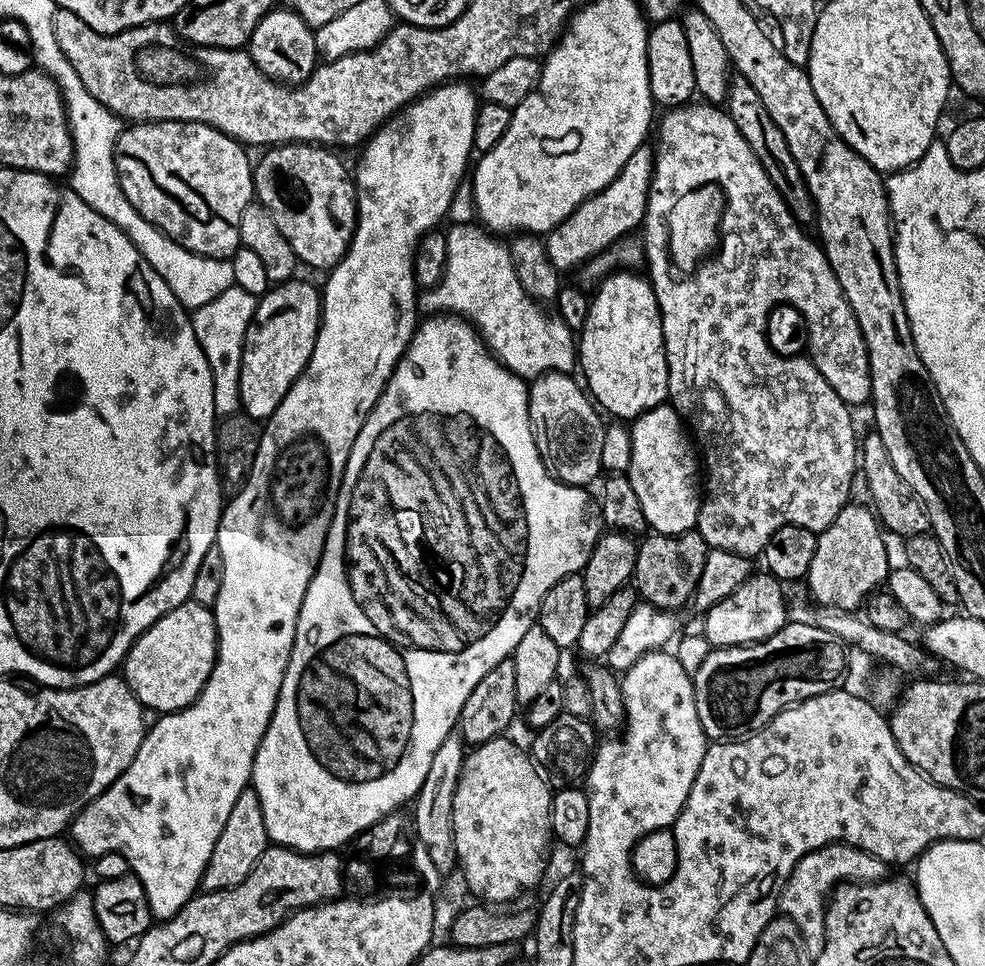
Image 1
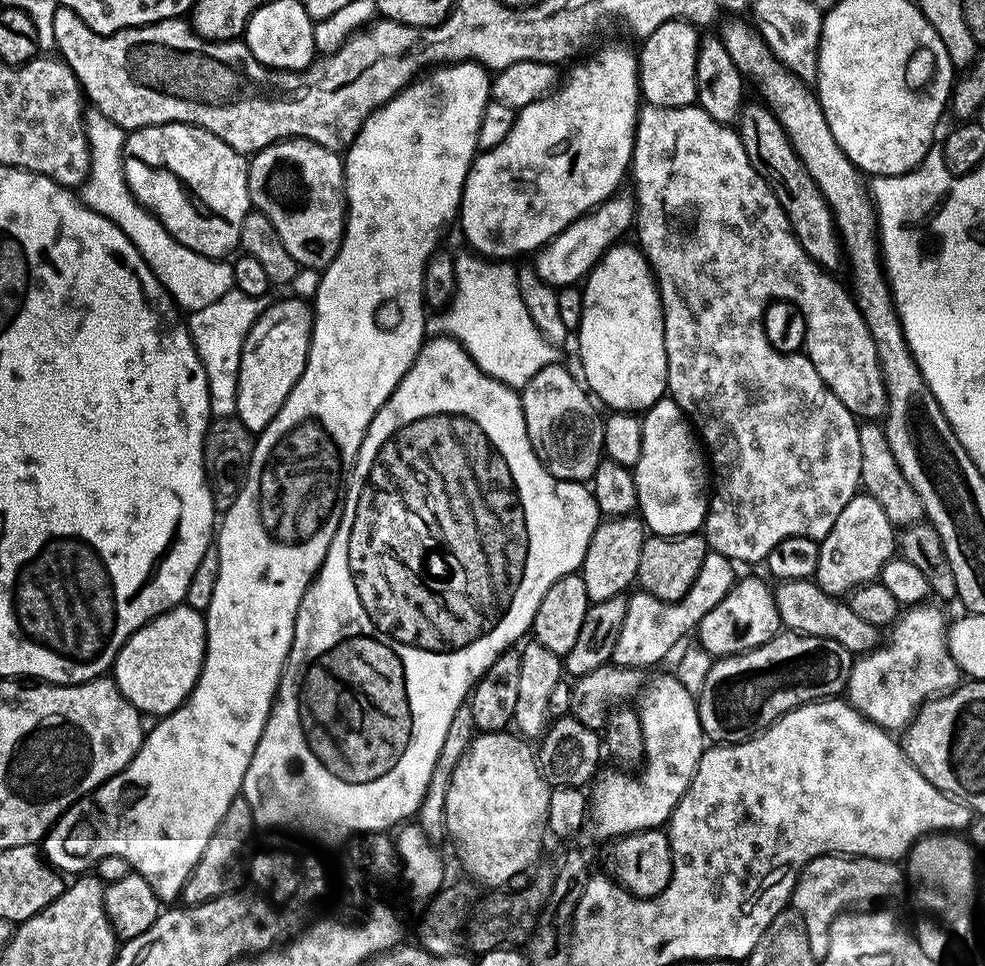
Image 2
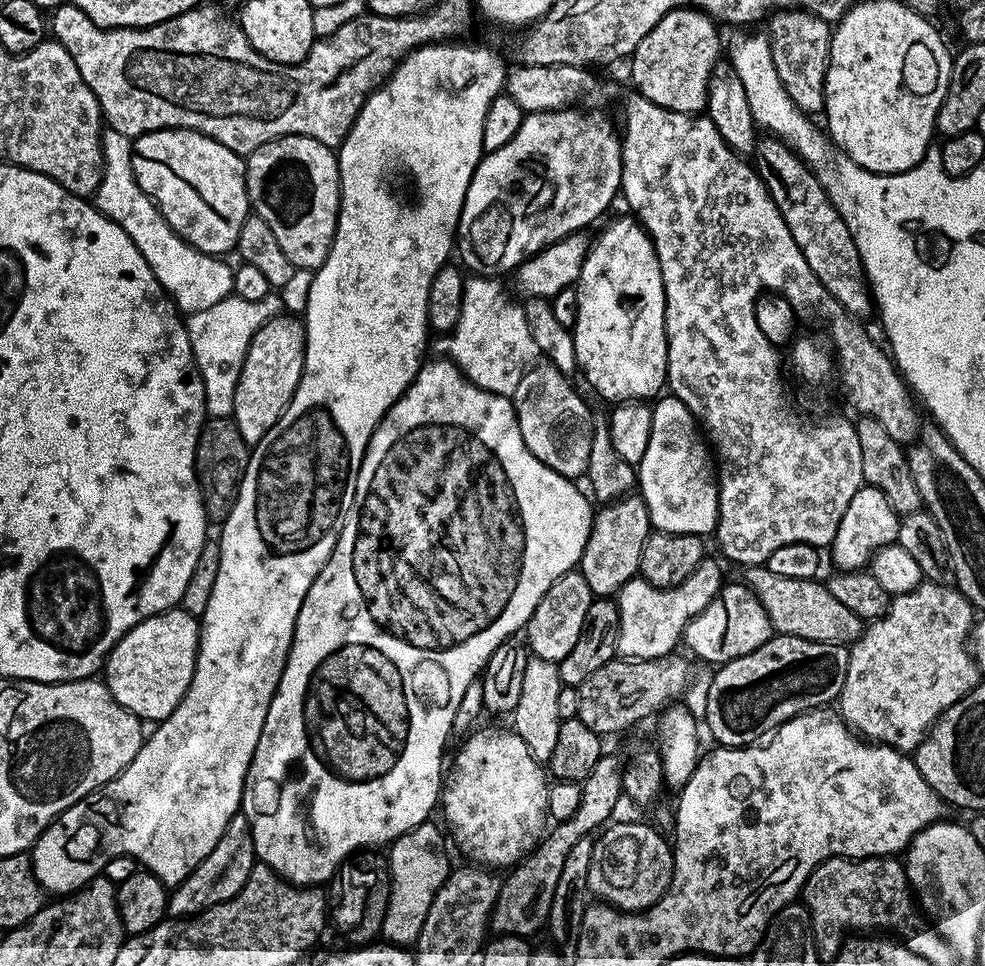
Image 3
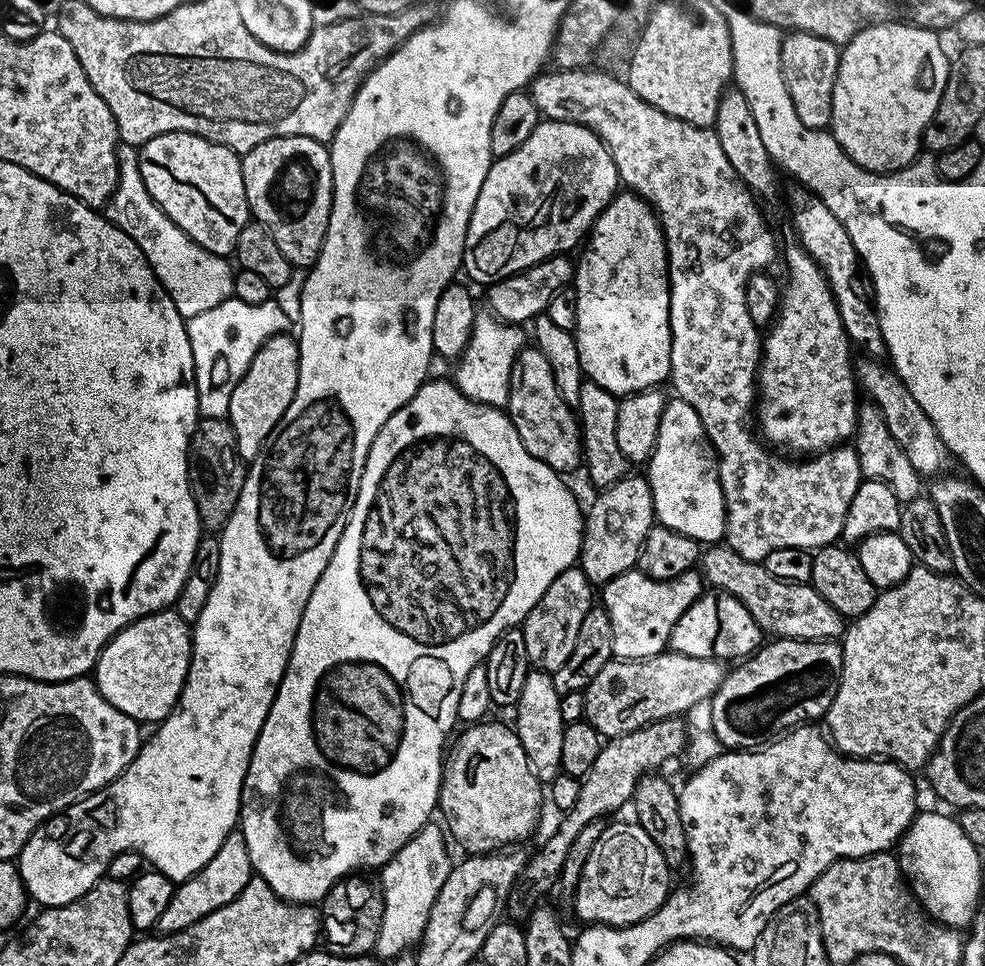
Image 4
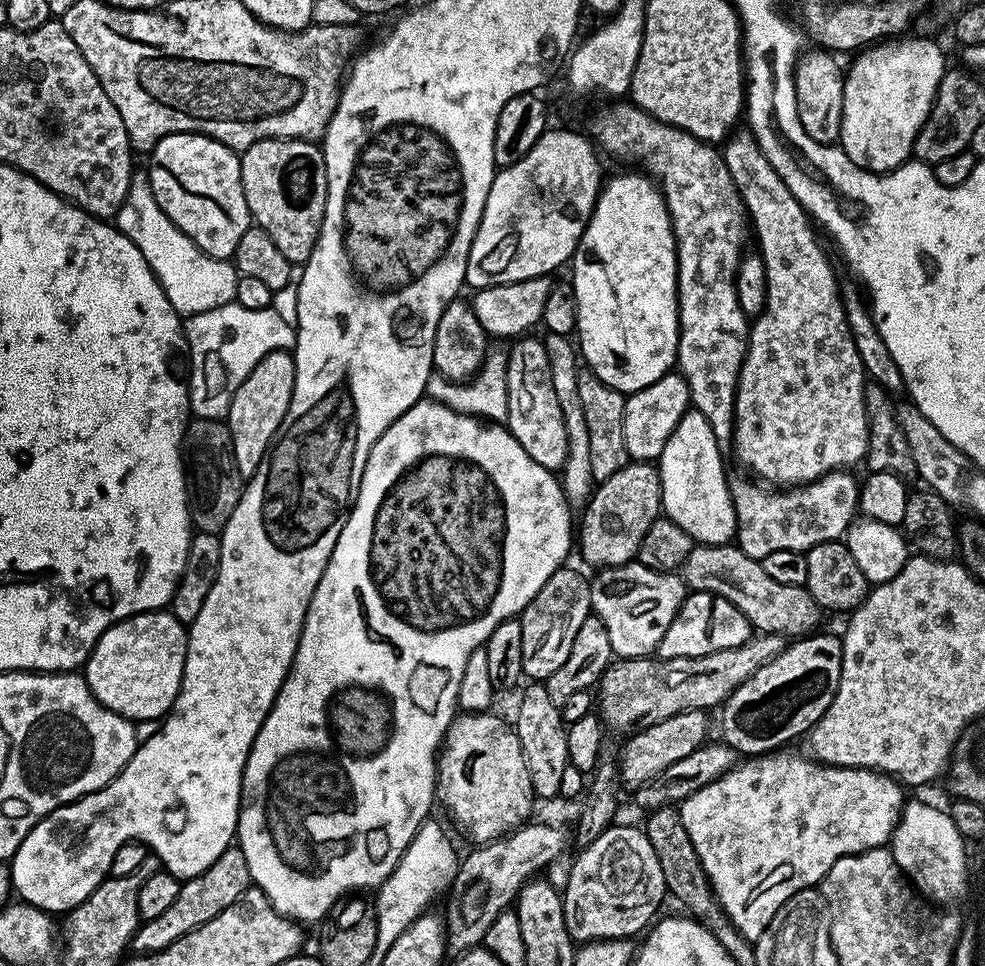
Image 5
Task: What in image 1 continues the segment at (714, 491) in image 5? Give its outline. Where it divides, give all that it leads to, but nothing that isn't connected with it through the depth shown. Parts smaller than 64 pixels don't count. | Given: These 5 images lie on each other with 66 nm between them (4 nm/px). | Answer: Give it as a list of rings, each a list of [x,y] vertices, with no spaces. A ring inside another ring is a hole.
[[[665,402],[635,417],[630,431],[632,457],[626,475],[634,486],[634,494],[638,494],[638,502],[642,502],[642,514],[646,514],[648,528],[661,536],[693,531],[700,513],[702,476],[684,421],[671,403]]]

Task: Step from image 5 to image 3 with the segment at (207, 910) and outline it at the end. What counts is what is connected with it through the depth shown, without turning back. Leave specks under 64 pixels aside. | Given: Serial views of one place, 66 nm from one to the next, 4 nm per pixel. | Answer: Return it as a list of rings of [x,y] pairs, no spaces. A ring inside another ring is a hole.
[[[237,814],[226,826],[222,838],[218,838],[214,850],[206,854],[204,861],[181,884],[171,889],[168,912],[176,918],[187,918],[234,898],[242,890],[242,886],[246,886],[252,865],[257,863],[257,860],[252,827],[243,814]]]

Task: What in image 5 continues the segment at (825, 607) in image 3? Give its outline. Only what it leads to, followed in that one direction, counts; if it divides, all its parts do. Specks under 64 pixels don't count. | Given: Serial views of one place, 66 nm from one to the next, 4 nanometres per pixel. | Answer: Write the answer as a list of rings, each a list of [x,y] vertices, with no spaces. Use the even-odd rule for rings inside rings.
[[[699,545],[693,547],[682,564],[684,568],[683,583],[694,592],[712,592],[716,596],[726,598],[732,605],[737,606],[740,616],[747,620],[756,628],[759,633],[774,633],[790,638],[797,637],[801,632],[800,624],[817,615],[818,609],[809,594],[807,587],[786,586],[770,578],[766,574],[763,563],[759,560],[750,558],[745,552],[741,551],[738,546],[727,545]]]

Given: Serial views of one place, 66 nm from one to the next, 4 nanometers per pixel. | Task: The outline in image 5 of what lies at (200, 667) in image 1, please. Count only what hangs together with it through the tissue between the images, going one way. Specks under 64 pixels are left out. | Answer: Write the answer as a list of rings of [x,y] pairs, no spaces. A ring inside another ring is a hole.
[[[171,614],[157,615],[149,632],[144,632],[128,648],[128,653],[123,656],[116,652],[111,656],[108,653],[107,639],[102,638],[92,650],[91,656],[86,661],[86,679],[89,688],[96,696],[96,701],[104,708],[109,708],[127,720],[139,722],[141,720],[159,721],[175,705],[176,696],[180,693],[180,683],[184,677],[184,658],[188,654],[188,634],[185,625],[176,621]]]

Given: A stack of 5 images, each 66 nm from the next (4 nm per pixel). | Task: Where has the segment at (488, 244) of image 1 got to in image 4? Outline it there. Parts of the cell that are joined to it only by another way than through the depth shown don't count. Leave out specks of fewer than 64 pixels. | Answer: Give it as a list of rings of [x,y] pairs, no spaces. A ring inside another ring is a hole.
[[[491,314],[477,315],[470,342],[466,346],[460,364],[456,368],[454,383],[462,394],[480,404],[504,408],[508,402],[510,382],[520,359],[520,351],[526,346],[526,332],[523,327],[506,324]],[[525,336],[525,340],[524,340]]]

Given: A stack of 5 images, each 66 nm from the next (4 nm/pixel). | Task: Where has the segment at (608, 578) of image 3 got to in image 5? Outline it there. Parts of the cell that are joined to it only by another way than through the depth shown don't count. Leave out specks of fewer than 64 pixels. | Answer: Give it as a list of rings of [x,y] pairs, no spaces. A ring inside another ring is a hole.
[[[630,462],[626,466],[622,466],[622,470],[618,470],[618,474],[610,474],[610,478],[599,481],[595,485],[594,491],[587,504],[582,509],[582,515],[578,520],[578,552],[580,548],[580,556],[588,564],[593,564],[593,569],[599,570],[601,568],[616,568],[619,564],[627,564],[637,559],[636,551],[641,551],[644,538],[648,531],[651,530],[652,525],[657,523],[658,517],[661,515],[662,509],[660,506],[660,470],[655,463],[652,462]]]

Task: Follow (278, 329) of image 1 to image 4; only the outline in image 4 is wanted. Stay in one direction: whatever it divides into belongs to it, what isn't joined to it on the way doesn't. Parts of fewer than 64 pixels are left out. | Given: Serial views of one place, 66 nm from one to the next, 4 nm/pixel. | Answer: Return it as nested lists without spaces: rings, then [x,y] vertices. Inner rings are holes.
[[[292,334],[272,335],[254,354],[244,377],[234,388],[234,394],[230,394],[226,419],[234,430],[238,454],[245,462],[255,460],[274,426],[278,426],[282,414],[286,414],[286,406],[290,406],[298,386],[299,365],[297,337]]]

